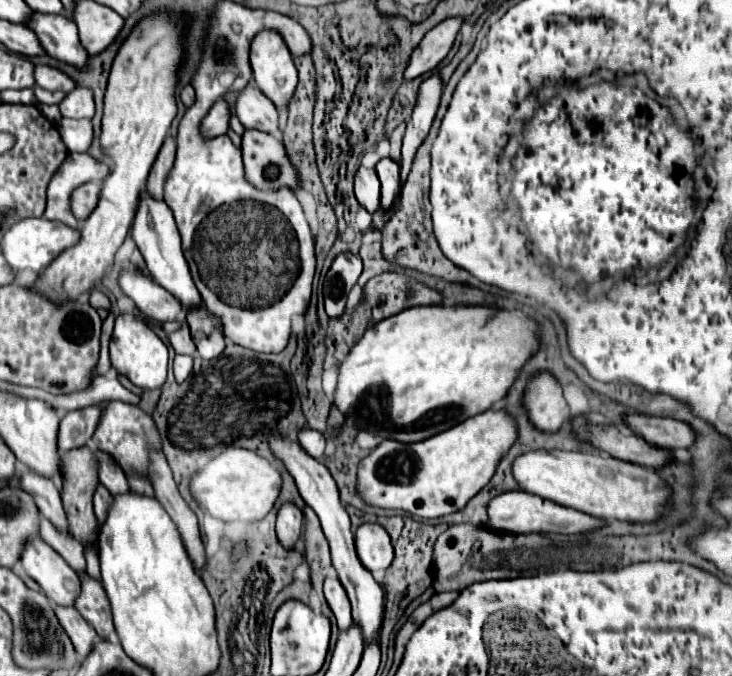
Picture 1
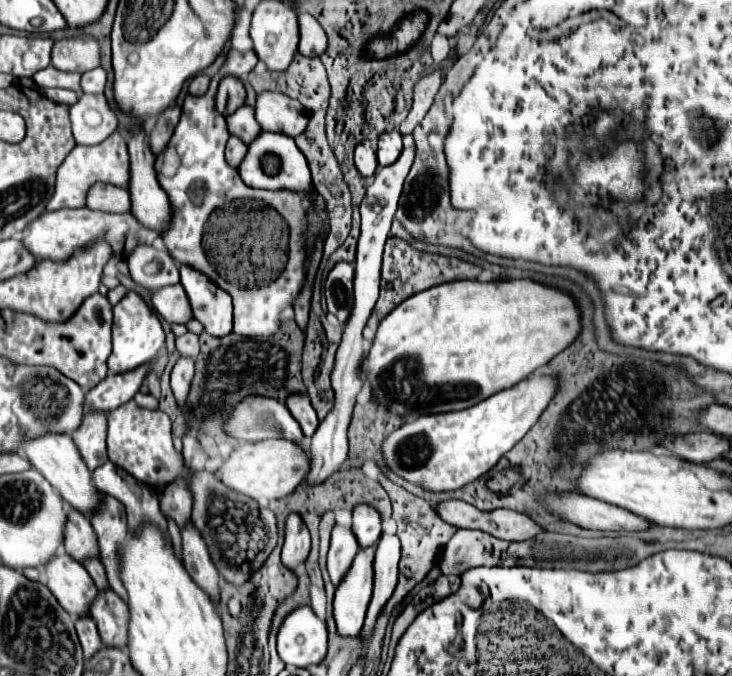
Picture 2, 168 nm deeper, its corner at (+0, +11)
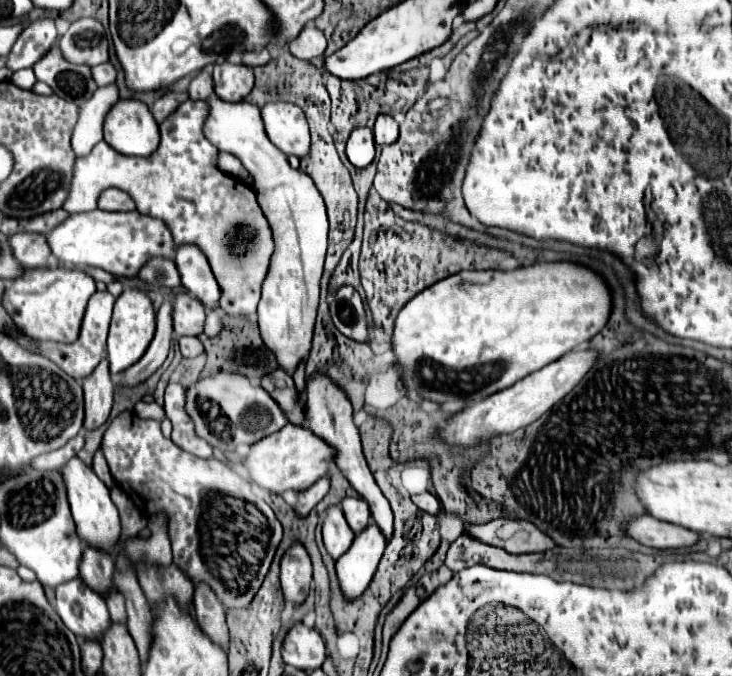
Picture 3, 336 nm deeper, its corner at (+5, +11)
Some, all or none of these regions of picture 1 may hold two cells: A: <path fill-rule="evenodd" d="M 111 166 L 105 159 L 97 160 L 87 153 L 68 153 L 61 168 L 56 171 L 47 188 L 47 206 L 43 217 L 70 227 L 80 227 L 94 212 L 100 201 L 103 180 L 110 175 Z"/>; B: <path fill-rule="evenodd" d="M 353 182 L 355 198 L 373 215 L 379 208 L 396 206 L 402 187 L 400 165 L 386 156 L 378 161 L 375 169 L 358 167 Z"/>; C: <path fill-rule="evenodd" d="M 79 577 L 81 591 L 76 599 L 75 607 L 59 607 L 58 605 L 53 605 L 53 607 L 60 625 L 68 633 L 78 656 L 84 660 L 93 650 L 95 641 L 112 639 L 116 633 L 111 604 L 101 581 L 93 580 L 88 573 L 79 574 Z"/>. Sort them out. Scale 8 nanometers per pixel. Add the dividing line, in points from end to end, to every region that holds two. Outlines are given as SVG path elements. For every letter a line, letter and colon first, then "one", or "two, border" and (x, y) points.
A: two, border (100, 182), (97, 180), (87, 181), (79, 185), (70, 196), (71, 211), (80, 225)
B: two, border (375, 169), (380, 182), (379, 204), (381, 207)
C: two, border (75, 607), (87, 623), (99, 638)

